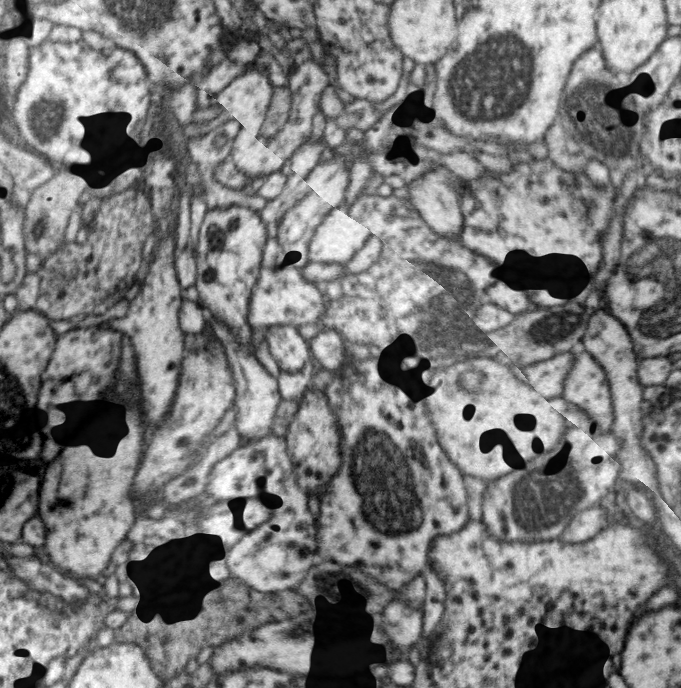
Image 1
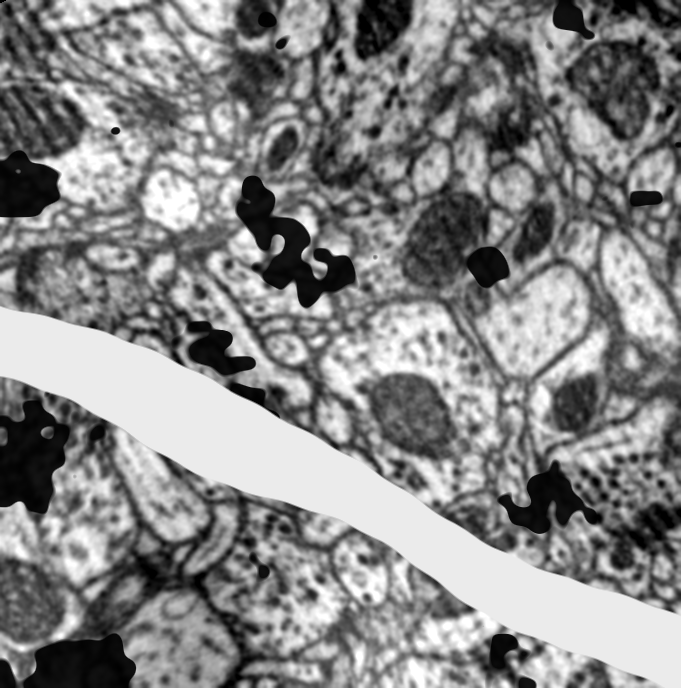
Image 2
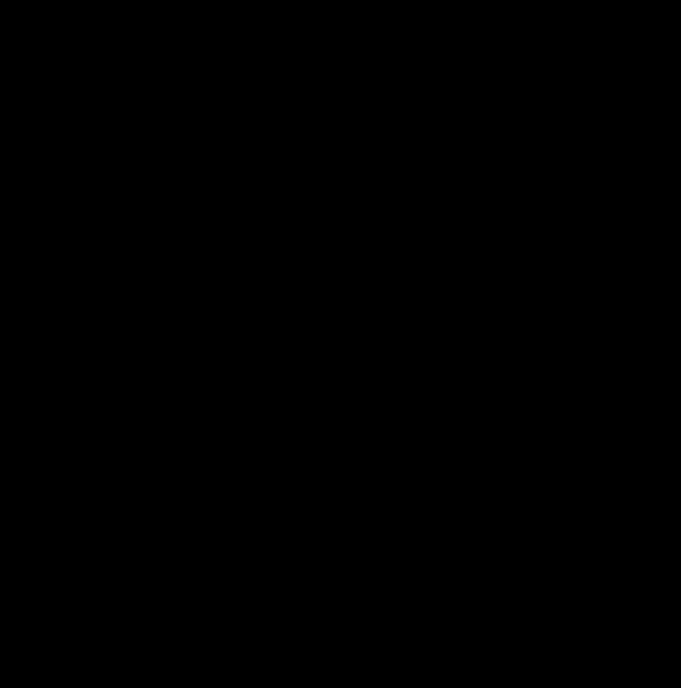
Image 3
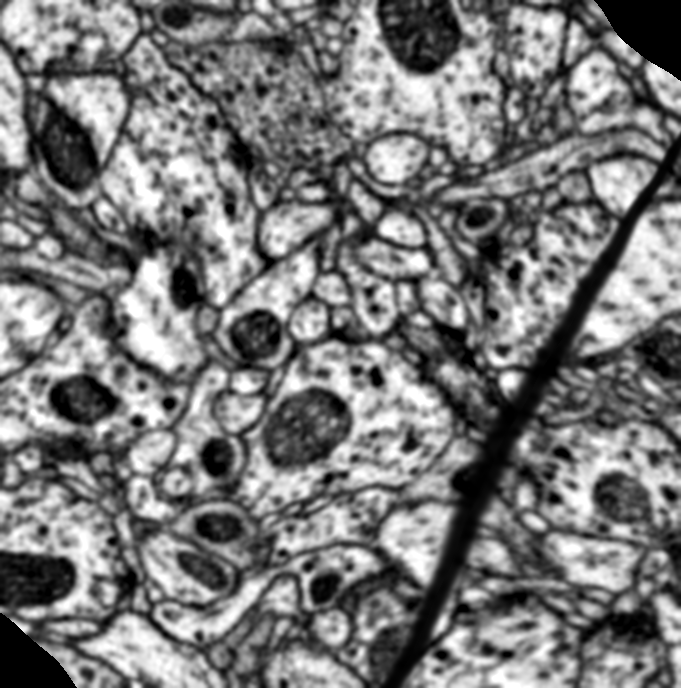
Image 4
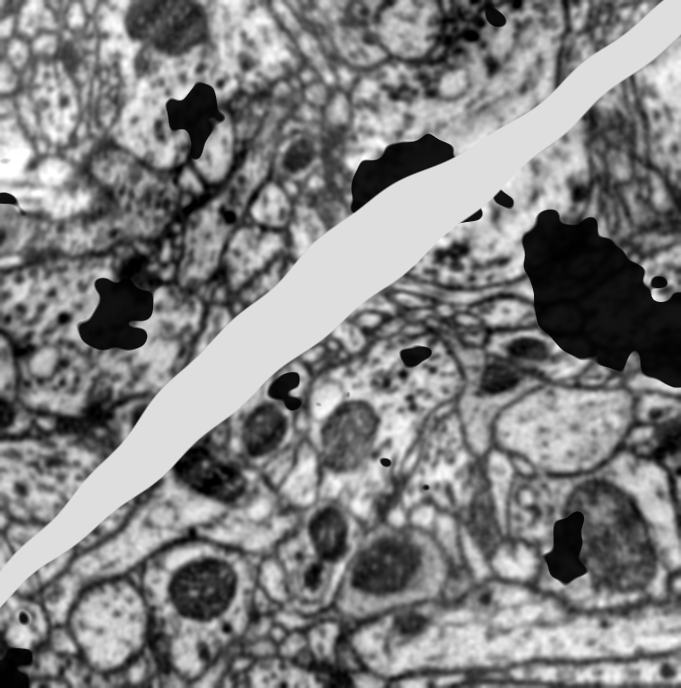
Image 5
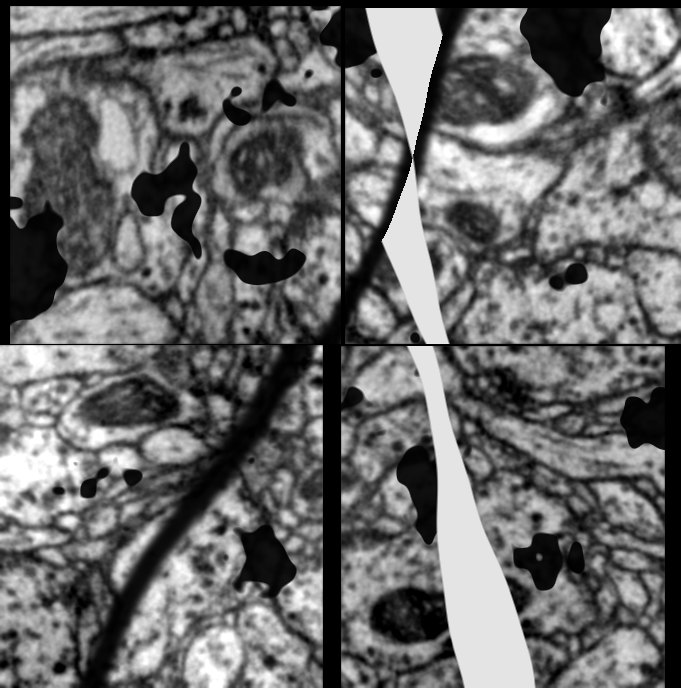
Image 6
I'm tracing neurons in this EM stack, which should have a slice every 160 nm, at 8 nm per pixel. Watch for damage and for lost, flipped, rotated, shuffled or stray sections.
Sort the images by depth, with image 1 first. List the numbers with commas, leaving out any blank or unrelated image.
1, 2, 4, 5, 6

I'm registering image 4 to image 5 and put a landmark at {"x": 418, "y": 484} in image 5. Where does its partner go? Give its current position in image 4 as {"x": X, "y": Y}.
{"x": 311, "y": 513}

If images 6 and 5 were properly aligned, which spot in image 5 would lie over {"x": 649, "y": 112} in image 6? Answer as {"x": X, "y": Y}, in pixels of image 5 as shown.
{"x": 84, "y": 567}

